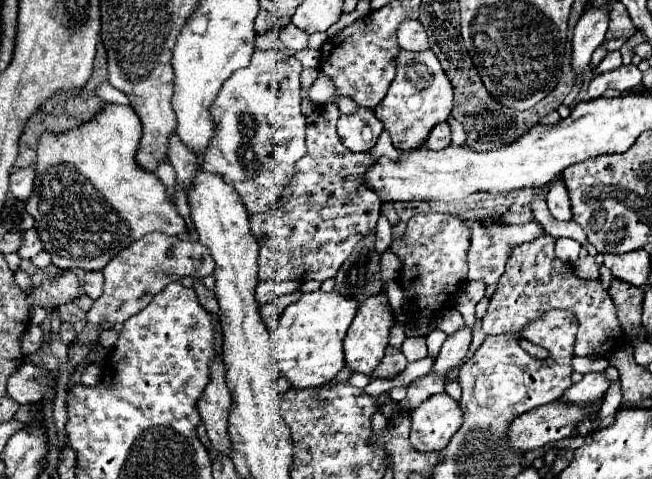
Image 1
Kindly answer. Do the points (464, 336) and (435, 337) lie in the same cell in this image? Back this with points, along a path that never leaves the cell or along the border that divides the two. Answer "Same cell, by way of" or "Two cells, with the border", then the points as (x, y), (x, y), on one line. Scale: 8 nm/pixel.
Two cells, with the border (435, 359), (436, 357), (438, 357), (438, 353), (440, 353), (440, 349), (442, 348), (444, 341), (446, 341), (447, 336)

